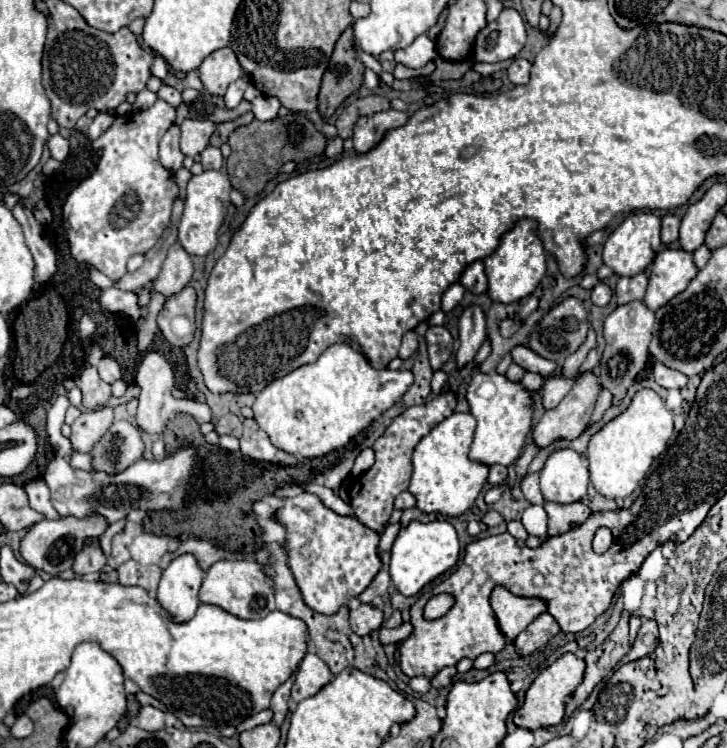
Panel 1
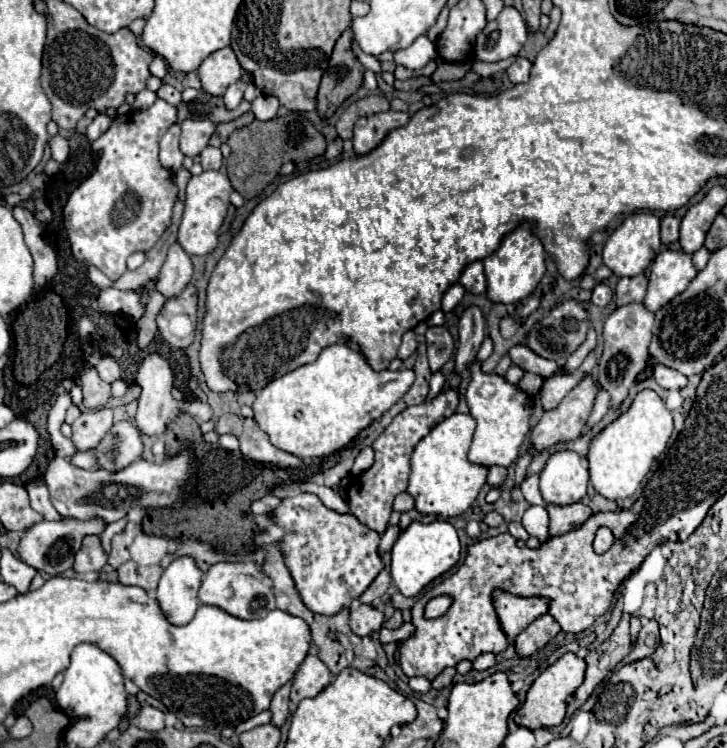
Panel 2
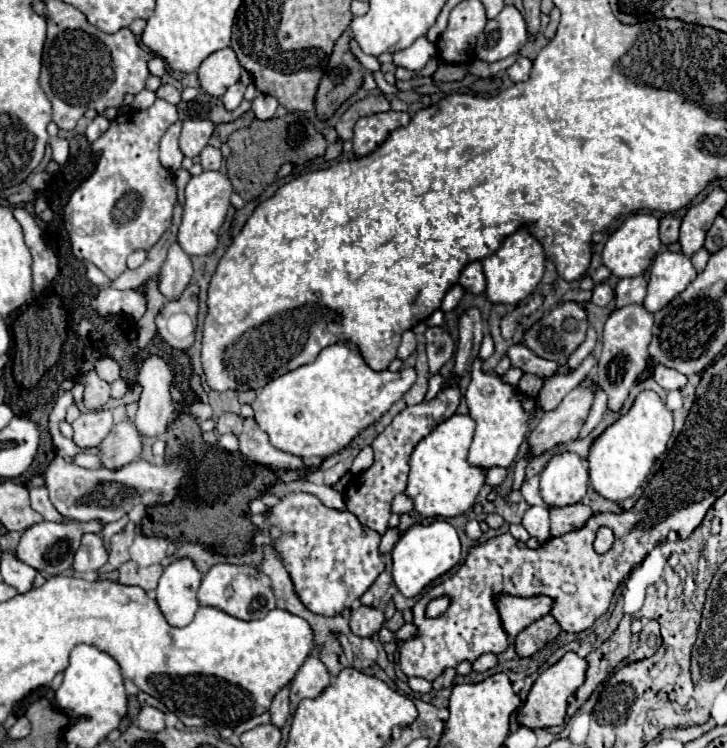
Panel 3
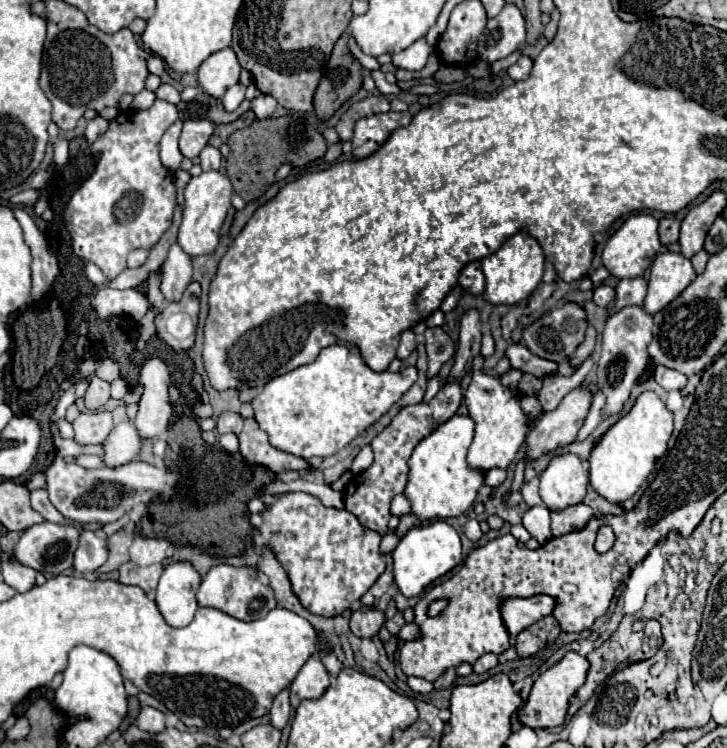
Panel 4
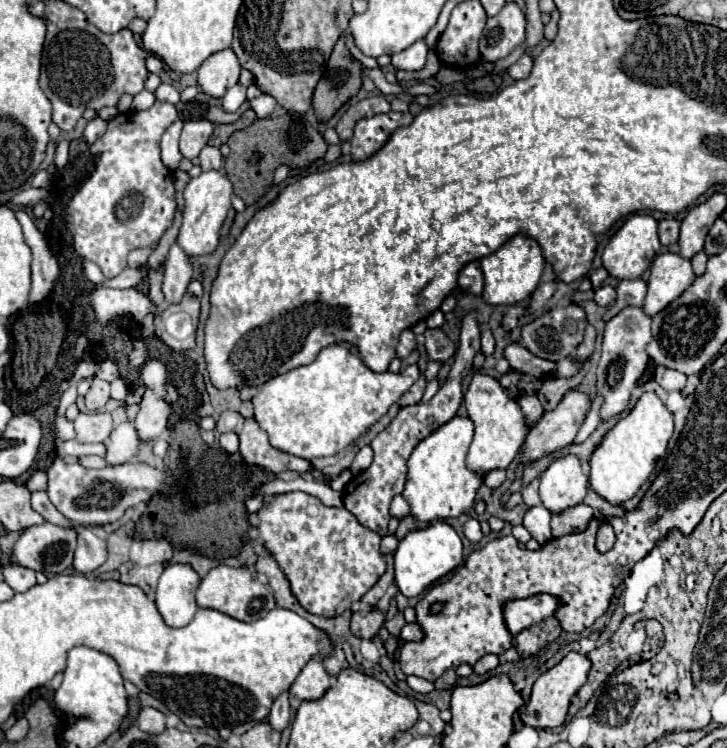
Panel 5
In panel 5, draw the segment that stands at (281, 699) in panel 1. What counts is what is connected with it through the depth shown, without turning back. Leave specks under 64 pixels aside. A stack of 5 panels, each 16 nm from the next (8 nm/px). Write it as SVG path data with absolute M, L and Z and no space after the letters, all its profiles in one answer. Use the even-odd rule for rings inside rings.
M288 692L280 694L276 700L274 700L274 706L272 706L272 712L268 716L268 724L282 732L290 722L290 704L288 704Z

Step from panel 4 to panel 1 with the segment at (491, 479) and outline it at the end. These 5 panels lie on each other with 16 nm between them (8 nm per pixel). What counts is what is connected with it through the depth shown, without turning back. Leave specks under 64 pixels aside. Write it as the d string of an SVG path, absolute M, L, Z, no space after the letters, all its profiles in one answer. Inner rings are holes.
M492 466L490 474L488 474L488 482L492 486L500 486L506 480L506 476L508 476L508 468L504 468L504 466Z

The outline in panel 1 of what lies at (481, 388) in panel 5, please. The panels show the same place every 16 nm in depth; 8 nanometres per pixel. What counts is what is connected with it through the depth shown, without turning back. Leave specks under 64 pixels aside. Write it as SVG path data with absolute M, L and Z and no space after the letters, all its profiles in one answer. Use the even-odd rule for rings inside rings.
M478 366L472 368L472 382L468 384L466 400L470 406L470 414L476 418L478 426L474 432L474 442L470 446L470 460L484 464L484 466L510 466L518 460L520 450L530 434L532 426L532 412L534 412L534 400L528 390L524 390L518 382L510 382L502 374L482 374ZM484 382L492 382L494 396L482 396L478 394L480 386Z

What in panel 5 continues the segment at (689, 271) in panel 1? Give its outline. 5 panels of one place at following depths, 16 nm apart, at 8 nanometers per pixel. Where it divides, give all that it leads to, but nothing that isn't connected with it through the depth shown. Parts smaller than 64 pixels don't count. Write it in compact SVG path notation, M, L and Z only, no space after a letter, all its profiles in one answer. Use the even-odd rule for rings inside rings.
M666 252L656 256L650 268L648 294L642 310L648 316L656 316L672 300L676 300L694 282L694 278L696 276L690 262L684 260L680 254Z

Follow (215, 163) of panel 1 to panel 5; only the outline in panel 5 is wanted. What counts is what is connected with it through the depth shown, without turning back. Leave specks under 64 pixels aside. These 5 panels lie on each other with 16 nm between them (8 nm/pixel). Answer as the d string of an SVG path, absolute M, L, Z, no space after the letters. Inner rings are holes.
M204 146L198 158L200 158L200 168L202 170L218 170L222 166L222 154L214 146Z

